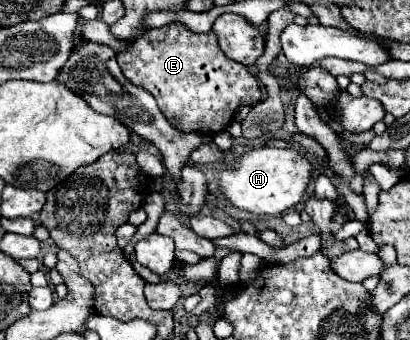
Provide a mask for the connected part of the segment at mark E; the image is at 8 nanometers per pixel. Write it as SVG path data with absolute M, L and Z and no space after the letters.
M171 22L163 28L145 30L129 44L129 50L117 54L125 78L153 94L167 120L185 132L223 132L239 106L255 106L261 100L257 78L243 64L229 60L221 52L213 32L197 34L181 22Z

